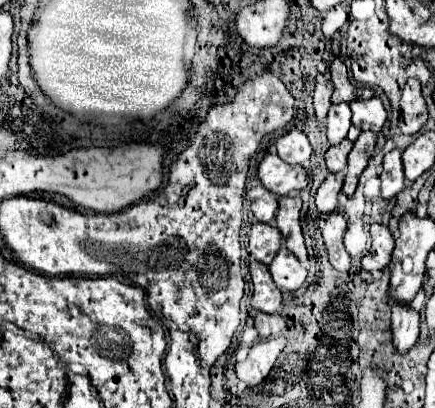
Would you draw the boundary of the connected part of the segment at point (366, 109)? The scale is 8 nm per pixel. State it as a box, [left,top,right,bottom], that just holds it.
[349,96,387,132]

